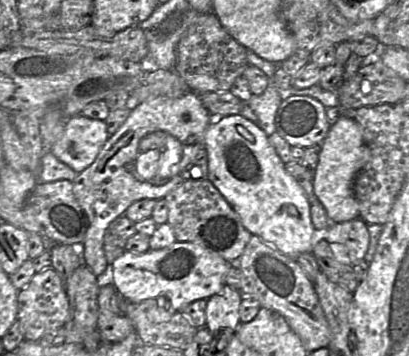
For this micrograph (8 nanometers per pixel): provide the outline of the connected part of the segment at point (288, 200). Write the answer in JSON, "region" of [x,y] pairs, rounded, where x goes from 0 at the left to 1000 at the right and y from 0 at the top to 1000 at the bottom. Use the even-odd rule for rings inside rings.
{"region":[[[589,320],[545,329],[509,354],[499,416],[509,438],[506,503],[584,604],[604,649],[721,733],[733,713],[763,705],[785,654],[763,632],[760,573],[628,348]]]}

